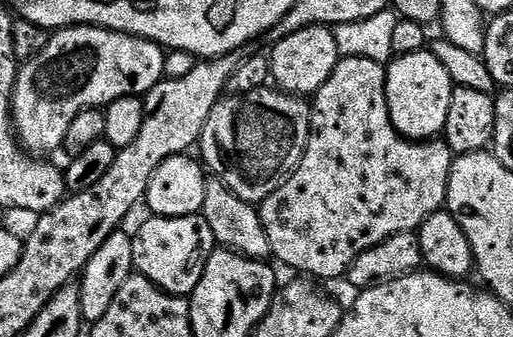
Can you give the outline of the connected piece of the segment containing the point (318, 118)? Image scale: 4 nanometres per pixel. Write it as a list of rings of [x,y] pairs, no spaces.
[[[341,58],[333,70],[333,74],[319,88],[311,98],[311,113],[309,115],[309,139],[307,148],[303,152],[303,160],[297,166],[296,172],[281,185],[278,190],[271,192],[260,203],[261,223],[267,232],[267,240],[271,244],[271,255],[278,258],[285,266],[290,266],[301,276],[312,276],[314,279],[337,278],[348,275],[351,264],[367,252],[367,248],[375,248],[375,244],[383,244],[391,236],[399,236],[399,232],[416,232],[420,230],[423,220],[431,216],[437,210],[445,206],[447,196],[447,184],[451,176],[453,159],[455,157],[452,148],[443,140],[410,140],[405,138],[393,127],[393,121],[389,115],[389,105],[385,95],[385,72],[386,67],[375,60],[366,58]]]

